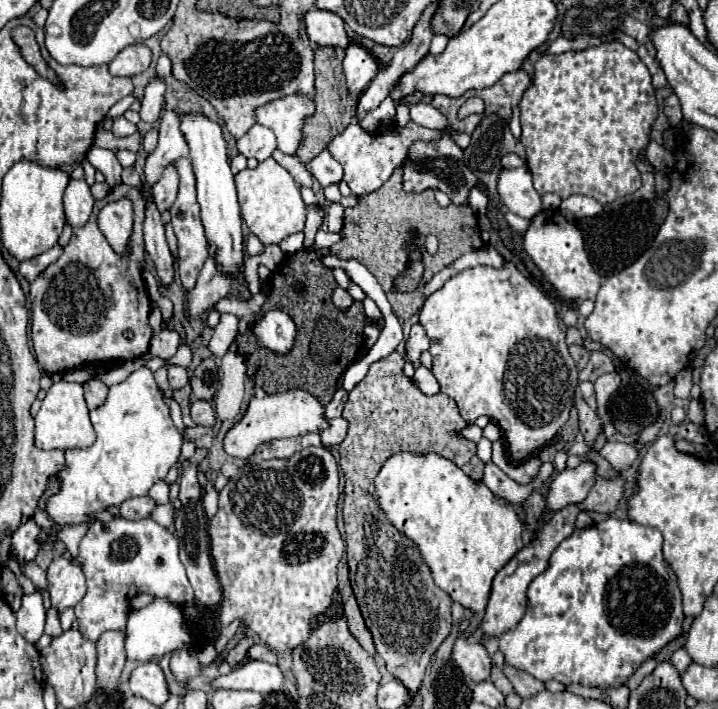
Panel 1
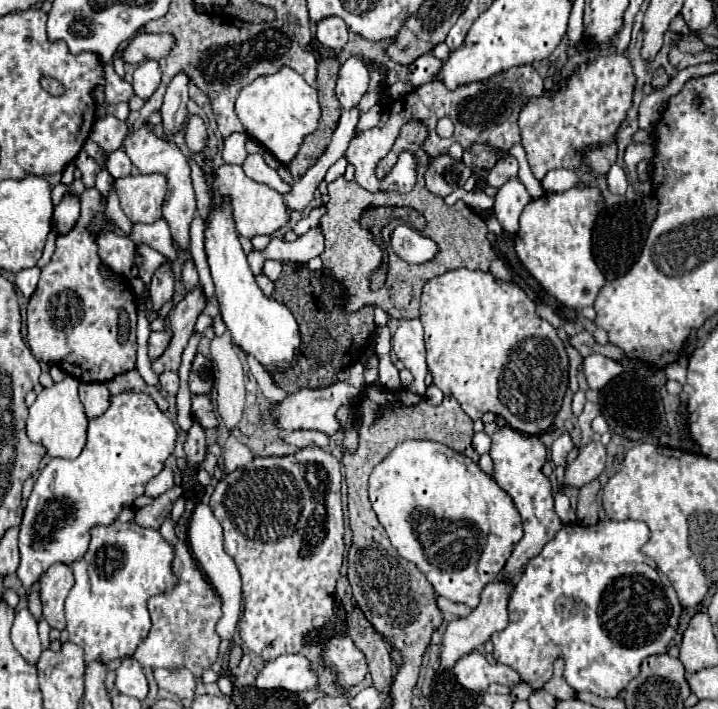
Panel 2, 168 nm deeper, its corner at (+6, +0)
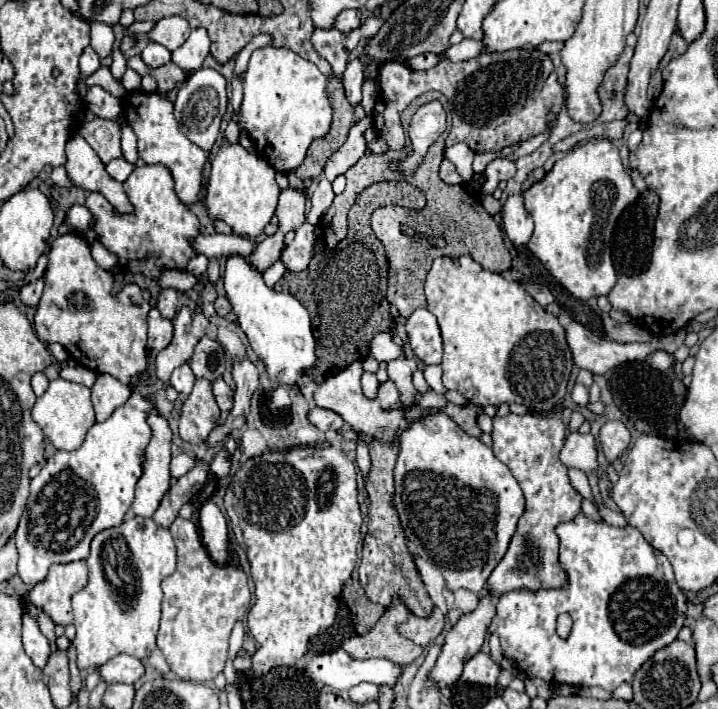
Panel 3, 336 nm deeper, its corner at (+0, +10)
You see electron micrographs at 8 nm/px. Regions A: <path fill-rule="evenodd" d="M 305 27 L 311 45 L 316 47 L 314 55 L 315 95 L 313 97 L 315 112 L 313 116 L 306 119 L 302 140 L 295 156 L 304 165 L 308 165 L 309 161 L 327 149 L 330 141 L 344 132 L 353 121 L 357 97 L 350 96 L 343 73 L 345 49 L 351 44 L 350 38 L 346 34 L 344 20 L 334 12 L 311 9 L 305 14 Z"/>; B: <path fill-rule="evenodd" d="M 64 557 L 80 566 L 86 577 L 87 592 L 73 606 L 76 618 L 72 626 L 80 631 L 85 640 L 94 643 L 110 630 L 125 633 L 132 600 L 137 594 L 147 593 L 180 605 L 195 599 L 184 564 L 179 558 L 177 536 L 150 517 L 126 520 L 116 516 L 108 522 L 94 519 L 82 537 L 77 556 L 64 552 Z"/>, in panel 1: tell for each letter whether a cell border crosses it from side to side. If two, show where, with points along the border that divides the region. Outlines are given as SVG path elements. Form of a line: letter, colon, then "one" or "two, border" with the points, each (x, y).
A: two, border (315, 46), (334, 45), (344, 49)
B: one

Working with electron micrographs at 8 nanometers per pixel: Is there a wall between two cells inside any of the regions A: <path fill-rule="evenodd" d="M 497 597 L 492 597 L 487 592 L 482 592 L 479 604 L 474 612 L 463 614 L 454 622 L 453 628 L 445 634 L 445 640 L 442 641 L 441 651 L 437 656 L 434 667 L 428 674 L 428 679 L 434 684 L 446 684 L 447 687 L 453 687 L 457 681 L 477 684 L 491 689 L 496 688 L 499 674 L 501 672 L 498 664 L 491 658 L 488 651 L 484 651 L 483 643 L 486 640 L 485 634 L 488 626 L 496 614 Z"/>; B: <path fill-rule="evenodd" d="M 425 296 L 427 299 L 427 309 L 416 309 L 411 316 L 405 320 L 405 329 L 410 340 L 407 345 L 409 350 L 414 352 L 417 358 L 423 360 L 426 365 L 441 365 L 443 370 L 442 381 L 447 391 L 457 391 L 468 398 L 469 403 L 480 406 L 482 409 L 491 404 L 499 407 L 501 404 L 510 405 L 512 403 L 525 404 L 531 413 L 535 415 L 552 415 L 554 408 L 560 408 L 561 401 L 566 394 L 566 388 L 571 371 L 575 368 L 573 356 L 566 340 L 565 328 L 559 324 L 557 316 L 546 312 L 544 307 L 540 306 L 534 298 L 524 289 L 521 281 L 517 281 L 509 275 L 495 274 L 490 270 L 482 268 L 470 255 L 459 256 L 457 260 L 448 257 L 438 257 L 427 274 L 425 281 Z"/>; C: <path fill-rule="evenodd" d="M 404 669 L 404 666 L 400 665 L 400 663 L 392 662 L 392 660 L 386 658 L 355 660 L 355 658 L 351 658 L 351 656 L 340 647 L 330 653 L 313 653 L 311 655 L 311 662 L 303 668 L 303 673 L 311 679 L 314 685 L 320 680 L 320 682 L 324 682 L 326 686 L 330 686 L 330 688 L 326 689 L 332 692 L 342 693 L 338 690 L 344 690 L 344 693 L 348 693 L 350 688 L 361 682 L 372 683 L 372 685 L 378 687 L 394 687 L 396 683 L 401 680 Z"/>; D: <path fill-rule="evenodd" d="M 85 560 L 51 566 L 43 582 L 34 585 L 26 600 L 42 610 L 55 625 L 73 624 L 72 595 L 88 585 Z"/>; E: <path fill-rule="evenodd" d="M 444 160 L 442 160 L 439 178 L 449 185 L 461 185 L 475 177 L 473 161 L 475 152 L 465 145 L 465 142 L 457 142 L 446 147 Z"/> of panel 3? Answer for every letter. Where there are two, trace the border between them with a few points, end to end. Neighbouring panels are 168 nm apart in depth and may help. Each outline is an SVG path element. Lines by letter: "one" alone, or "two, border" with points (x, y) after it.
A: two, border (481, 650), (474, 653), (463, 664), (460, 679)
B: two, border (426, 309), (437, 319), (439, 326), (442, 339), (441, 364)
C: one
D: one
E: two, border (444, 157), (454, 166), (462, 181)

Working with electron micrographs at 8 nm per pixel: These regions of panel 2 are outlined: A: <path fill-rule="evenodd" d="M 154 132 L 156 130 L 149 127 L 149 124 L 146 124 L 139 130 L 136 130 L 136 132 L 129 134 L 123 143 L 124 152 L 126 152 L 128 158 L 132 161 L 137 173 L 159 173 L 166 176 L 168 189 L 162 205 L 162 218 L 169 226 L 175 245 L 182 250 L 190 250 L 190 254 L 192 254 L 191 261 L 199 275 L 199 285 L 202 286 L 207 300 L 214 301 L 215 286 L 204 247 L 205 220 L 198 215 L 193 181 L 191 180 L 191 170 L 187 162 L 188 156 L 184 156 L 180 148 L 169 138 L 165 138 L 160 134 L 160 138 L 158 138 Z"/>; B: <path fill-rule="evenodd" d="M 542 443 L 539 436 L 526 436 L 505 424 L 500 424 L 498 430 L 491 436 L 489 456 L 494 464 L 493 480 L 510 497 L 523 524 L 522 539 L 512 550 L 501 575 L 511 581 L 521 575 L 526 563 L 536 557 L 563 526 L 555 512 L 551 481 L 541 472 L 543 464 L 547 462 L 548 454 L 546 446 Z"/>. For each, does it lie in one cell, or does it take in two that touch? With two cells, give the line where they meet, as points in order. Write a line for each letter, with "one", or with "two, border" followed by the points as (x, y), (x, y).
A: two, border (197, 214), (189, 225), (189, 249)
B: one

